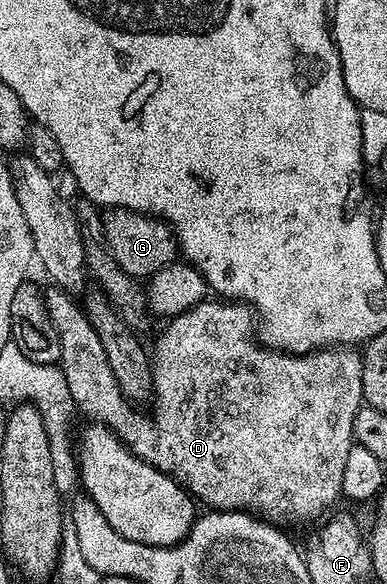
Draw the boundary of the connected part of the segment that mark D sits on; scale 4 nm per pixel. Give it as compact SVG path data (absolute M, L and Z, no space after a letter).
M54 285L48 286L48 291L44 290L42 292L43 296L43 307L47 311L47 316L49 317L49 321L53 325L53 329L57 333L57 337L61 341L61 357L58 361L58 366L62 368L63 375L65 377L65 381L68 383L69 393L72 395L72 401L74 406L84 411L85 414L88 415L88 420L94 421L96 423L101 423L103 426L108 427L112 433L120 439L120 441L127 446L131 452L134 453L141 461L145 461L149 465L153 465L156 467L158 471L163 471L165 474L171 476L172 479L175 480L176 483L182 485L200 504L208 503L206 506L208 508L217 510L217 511L245 511L256 517L262 517L267 521L274 521L279 525L287 525L283 523L303 523L306 519L315 519L318 517L322 511L330 512L335 502L340 502L341 496L343 494L343 490L341 489L341 476L345 474L345 461L349 457L349 449L353 446L353 440L355 437L355 418L357 417L357 409L359 407L364 406L363 402L363 390L361 389L361 365L363 364L362 354L358 350L352 349L350 346L344 345L342 347L333 347L330 349L320 349L317 351L310 351L307 355L288 355L286 351L273 351L262 345L260 345L252 336L256 334L257 331L257 323L253 318L252 308L238 302L238 301L215 301L219 303L211 303L212 301L204 301L201 303L195 304L195 306L190 307L185 313L181 313L180 315L174 316L170 320L171 323L167 328L164 329L163 332L159 335L159 340L155 343L155 352L152 350L150 352L149 358L151 361L151 390L153 392L153 404L155 403L155 412L152 413L151 419L147 415L142 415L139 411L134 411L136 409L126 396L123 395L122 390L120 389L117 378L113 375L113 369L110 368L109 361L106 359L105 350L102 349L101 341L97 333L93 329L93 325L90 324L90 321L87 319L87 314L84 311L84 308L80 306L79 303L75 304L70 294L64 291L62 287L57 287Z

